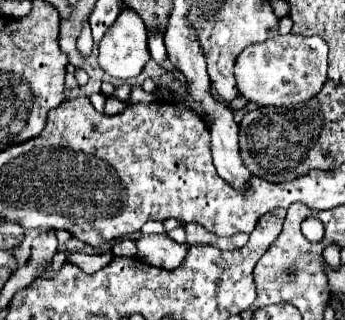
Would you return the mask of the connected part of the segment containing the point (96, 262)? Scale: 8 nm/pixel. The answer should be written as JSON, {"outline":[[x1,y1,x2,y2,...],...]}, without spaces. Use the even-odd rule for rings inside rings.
{"outline":[[111,252,99,254,99,256,89,256,89,254,73,254,69,258,71,264,75,264,77,268,81,268,87,274,93,274,97,270,101,270,103,266,107,266,111,262]]}

